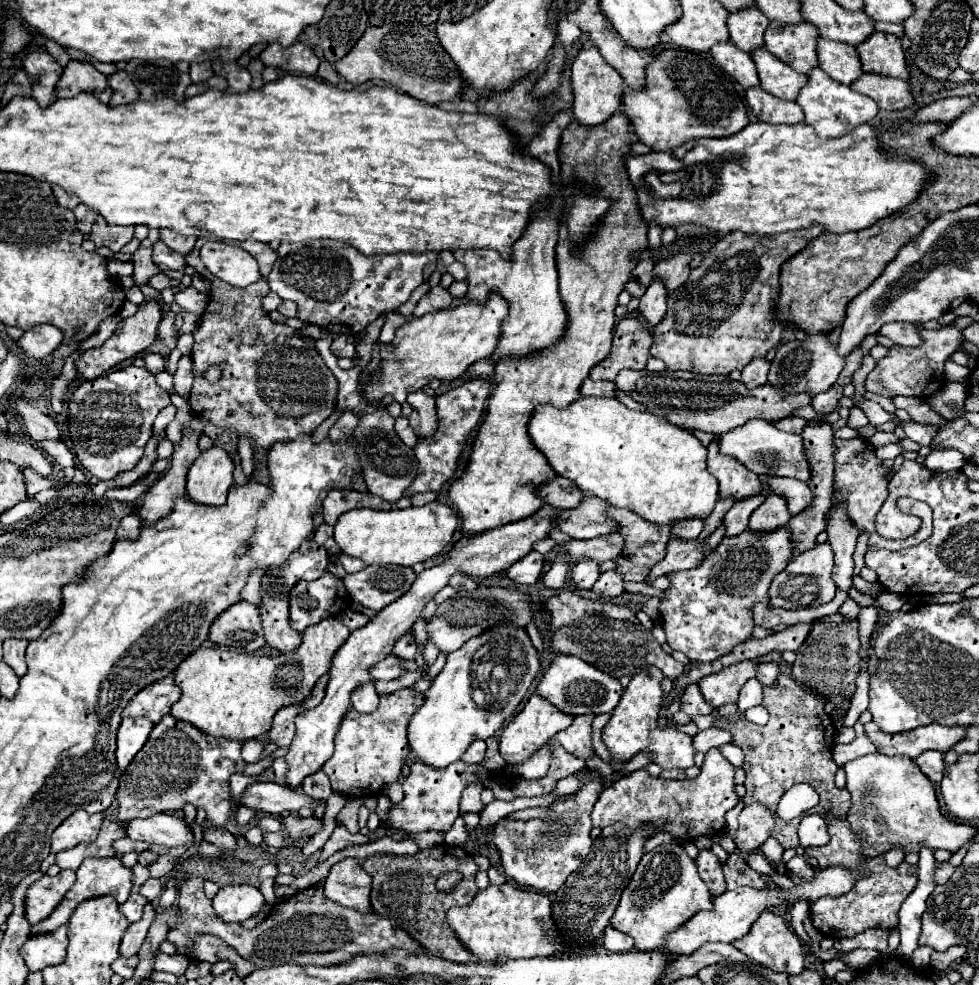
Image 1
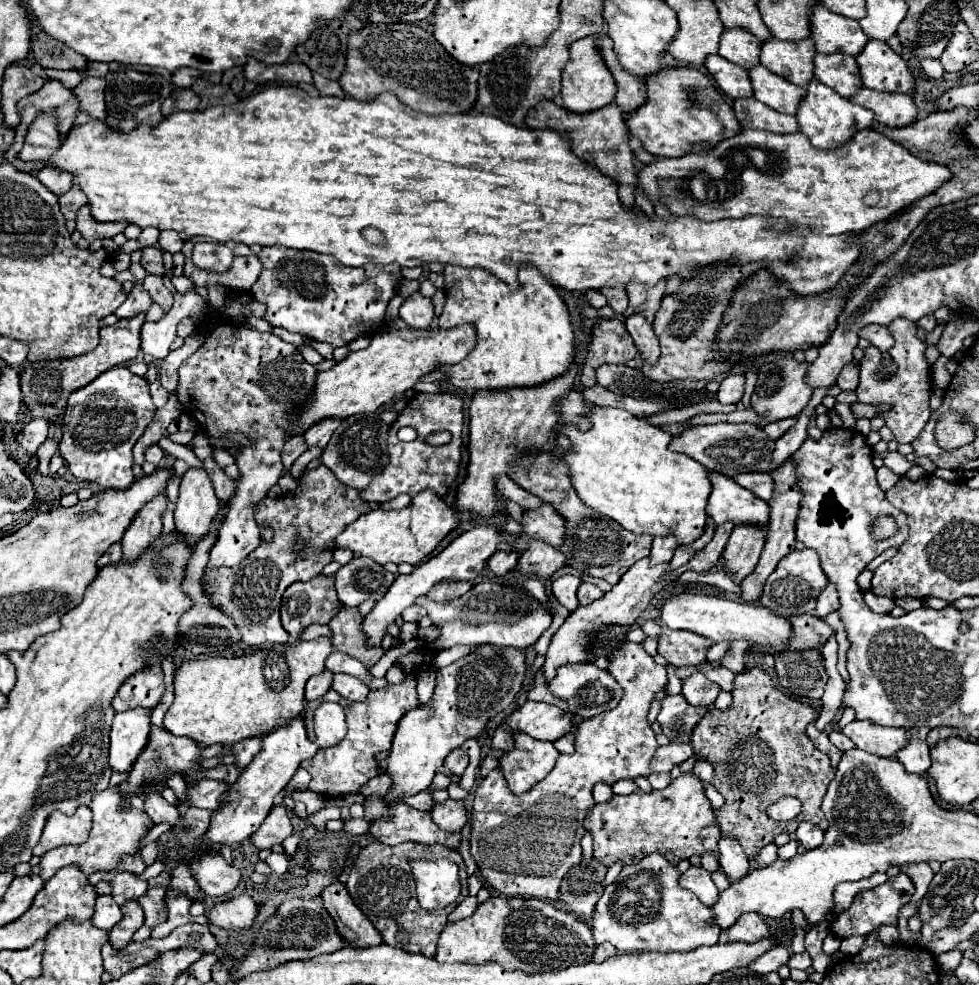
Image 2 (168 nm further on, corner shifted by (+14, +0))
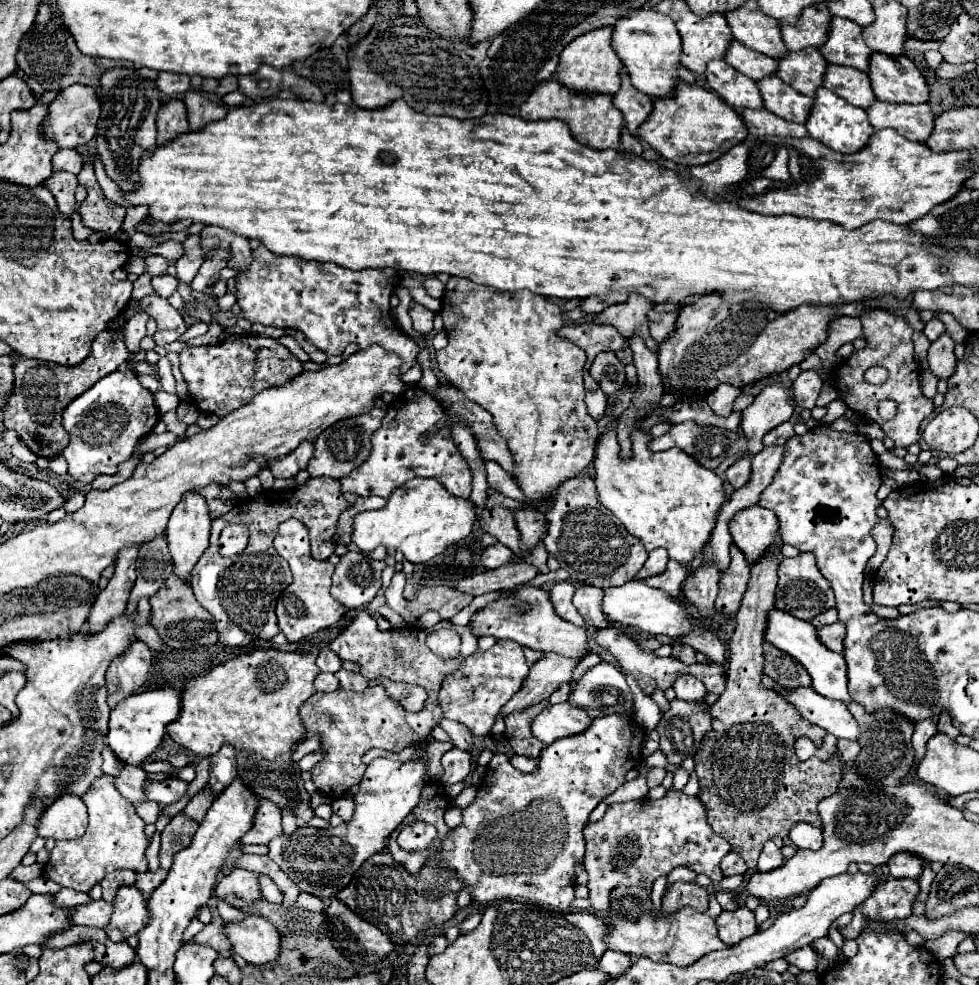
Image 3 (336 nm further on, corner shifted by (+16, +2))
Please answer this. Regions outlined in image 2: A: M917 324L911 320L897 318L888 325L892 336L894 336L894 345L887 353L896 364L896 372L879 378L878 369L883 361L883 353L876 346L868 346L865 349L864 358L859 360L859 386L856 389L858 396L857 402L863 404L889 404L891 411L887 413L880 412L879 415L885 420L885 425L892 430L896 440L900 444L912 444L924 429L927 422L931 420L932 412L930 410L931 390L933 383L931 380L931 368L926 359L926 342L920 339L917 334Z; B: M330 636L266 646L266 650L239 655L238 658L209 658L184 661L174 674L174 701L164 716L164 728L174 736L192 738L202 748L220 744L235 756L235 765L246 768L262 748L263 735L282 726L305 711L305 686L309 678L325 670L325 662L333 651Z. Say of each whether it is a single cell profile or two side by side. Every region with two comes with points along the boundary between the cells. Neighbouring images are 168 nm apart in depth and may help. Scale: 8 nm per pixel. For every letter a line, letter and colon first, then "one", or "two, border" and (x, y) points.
A: one
B: two, border (262, 735), (244, 737), (236, 741), (229, 748)

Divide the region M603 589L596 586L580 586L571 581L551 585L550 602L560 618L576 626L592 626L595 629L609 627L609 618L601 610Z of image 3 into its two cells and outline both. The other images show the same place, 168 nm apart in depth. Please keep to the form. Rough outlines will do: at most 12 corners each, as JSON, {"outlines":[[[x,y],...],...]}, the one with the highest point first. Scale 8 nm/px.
{"outlines":[[[576,584],[551,585],[550,602],[560,618],[576,626],[584,619],[573,606]],[[576,584],[572,602],[585,626],[609,627],[603,589]]]}

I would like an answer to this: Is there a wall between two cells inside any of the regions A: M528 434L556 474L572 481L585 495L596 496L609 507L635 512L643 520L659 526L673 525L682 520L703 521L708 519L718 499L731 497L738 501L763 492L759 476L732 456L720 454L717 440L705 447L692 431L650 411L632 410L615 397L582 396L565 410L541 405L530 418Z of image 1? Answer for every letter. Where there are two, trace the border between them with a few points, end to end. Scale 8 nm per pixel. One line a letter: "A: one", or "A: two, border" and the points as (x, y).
A: two, border (707, 447), (706, 466), (717, 480), (719, 498)

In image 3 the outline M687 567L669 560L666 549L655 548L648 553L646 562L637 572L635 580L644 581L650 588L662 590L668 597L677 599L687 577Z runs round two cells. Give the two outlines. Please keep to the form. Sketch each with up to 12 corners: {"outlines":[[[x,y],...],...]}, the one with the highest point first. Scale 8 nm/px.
{"outlines":[[[664,548],[648,553],[635,580],[644,581],[662,574],[669,556]],[[669,560],[658,576],[644,580],[668,597],[679,596],[687,577],[687,565]]]}

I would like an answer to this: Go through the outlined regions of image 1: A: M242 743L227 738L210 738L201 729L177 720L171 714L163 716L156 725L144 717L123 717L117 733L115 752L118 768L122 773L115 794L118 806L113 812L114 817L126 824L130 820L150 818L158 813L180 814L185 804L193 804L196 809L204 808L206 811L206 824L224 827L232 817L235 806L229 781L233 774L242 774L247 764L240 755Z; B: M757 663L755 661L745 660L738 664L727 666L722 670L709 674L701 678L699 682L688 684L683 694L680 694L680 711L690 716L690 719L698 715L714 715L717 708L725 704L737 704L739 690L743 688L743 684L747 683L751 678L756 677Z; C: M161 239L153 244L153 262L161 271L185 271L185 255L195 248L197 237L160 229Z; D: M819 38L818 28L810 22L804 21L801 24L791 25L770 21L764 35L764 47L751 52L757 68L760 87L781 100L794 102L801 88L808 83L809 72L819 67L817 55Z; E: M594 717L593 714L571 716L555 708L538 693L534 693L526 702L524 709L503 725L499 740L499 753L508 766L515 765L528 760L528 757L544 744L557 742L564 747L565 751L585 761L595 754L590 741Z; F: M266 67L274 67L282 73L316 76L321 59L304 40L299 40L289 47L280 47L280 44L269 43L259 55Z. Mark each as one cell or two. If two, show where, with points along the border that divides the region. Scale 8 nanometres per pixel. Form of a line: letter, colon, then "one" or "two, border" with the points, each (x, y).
A: two, border (155, 725), (151, 729), (146, 741), (122, 772)
B: two, border (697, 682), (702, 698), (714, 709)
C: two, border (161, 238), (174, 251), (184, 255)
D: two, border (764, 47), (793, 69), (806, 75)
E: two, border (575, 717), (568, 727), (561, 729), (552, 737), (552, 741)
F: one

